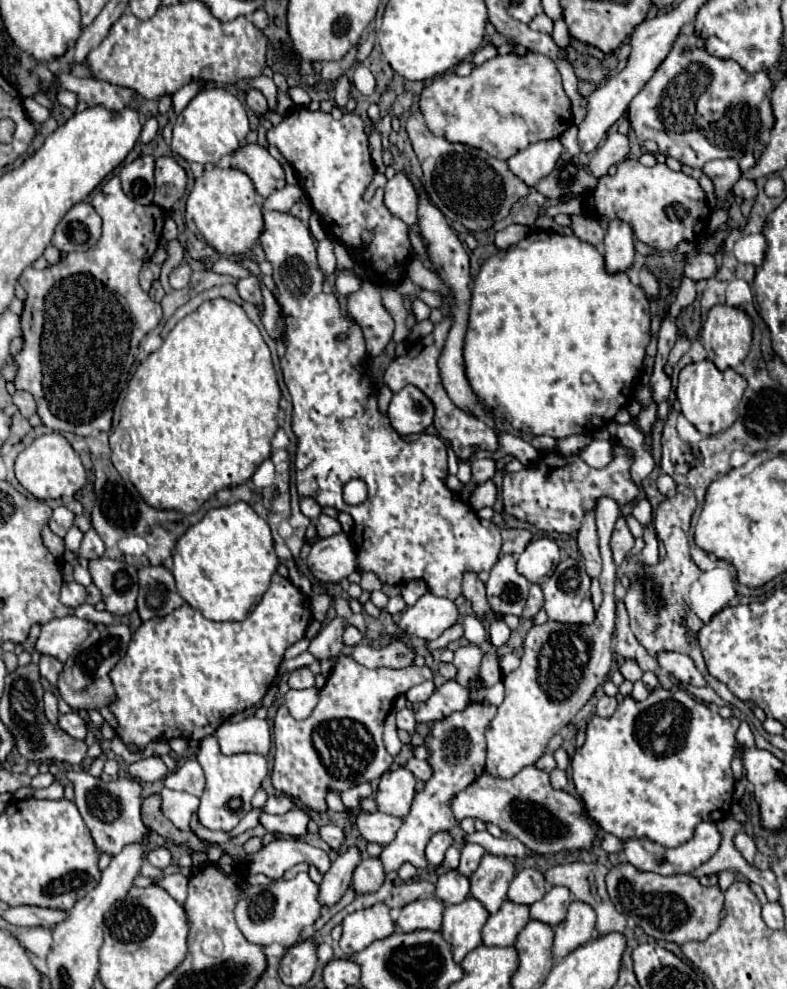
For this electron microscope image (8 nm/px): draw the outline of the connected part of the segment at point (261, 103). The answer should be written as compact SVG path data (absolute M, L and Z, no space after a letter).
M247 93L247 107L257 115L265 115L269 111L267 99L261 93Z

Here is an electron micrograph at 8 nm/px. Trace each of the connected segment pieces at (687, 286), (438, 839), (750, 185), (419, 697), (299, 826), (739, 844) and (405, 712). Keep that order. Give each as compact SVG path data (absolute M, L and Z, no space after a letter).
M683 277L681 279L681 284L675 298L675 304L677 306L673 306L672 302L669 307L671 317L677 317L681 309L693 303L696 298L696 283L687 277Z
M437 831L427 843L427 861L431 867L439 867L445 859L445 851L453 845L453 835L449 831Z
M739 177L737 183L733 185L733 193L741 199L753 199L757 195L757 189L755 189L755 183L745 179L745 177Z
M423 681L423 683L415 685L415 687L411 687L405 695L407 695L407 699L411 703L423 703L433 691L435 691L435 683L433 681Z
M293 809L285 815L261 815L261 825L273 833L287 833L287 835L295 835L295 837L303 837L307 833L307 823L309 823L309 815L307 809Z
M749 839L749 841L735 841L735 847L739 849L739 853L745 857L745 861L749 863L749 865L753 865L753 857L755 857L755 853L757 853L757 849L755 849L755 843Z
M403 707L397 711L397 727L405 729L407 733L413 733L415 729L415 711L411 707Z

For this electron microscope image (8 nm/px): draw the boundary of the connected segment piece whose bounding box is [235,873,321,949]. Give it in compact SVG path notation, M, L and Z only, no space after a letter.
M299 873L293 879L279 879L273 881L267 891L273 895L273 907L271 911L235 911L237 925L247 941L257 945L271 945L279 943L285 949L295 945L299 939L299 933L303 927L313 925L315 919L321 913L321 905L317 903L317 891L319 885L311 881L307 873Z

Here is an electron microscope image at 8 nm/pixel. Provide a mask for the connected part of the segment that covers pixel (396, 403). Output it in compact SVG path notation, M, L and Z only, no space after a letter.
M407 385L393 393L387 415L399 435L423 433L433 423L433 403L417 387Z

